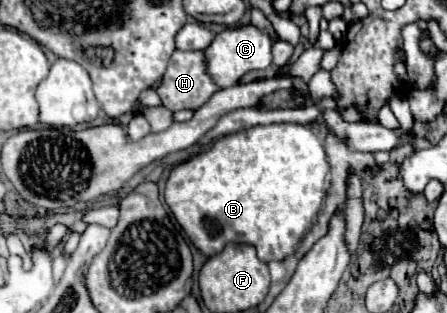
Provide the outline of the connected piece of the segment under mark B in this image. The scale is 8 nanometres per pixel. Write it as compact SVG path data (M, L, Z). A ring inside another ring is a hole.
M300 124L252 126L216 140L212 148L176 166L166 180L164 198L176 222L204 256L222 252L228 242L240 242L254 246L262 262L284 260L294 252L296 240L302 238L310 220L320 210L328 170L324 146L310 128Z

